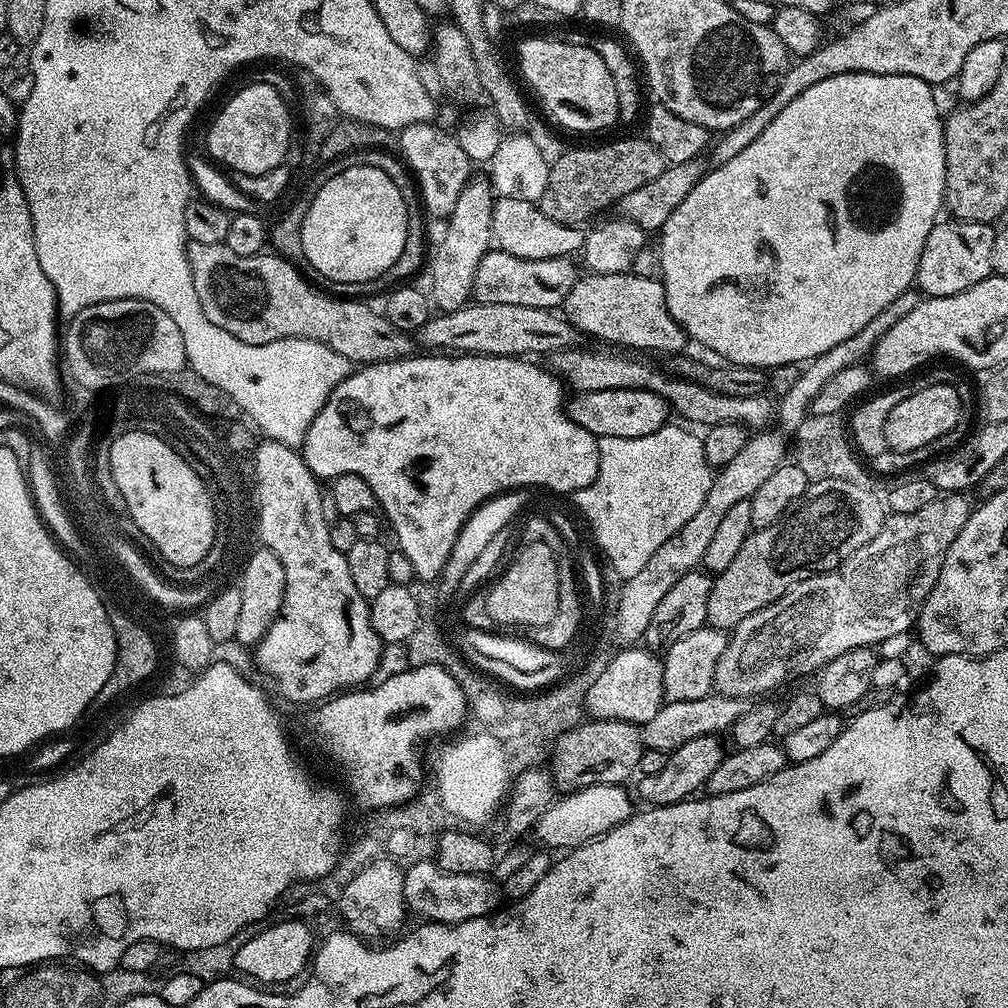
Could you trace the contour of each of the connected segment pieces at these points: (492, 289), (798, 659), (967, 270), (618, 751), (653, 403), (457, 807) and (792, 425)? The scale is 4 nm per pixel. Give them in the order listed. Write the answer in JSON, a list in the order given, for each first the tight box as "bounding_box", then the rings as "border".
[{"bounding_box":[471,250,578,310],"border":[[[489,250],[482,258],[482,262],[478,262],[478,270],[472,279],[471,295],[478,304],[502,302],[506,306],[534,306],[556,310],[563,305],[566,294],[570,294],[570,290],[576,285],[578,279],[578,271],[576,272],[571,262],[571,259],[565,257],[537,258],[531,261],[530,258],[518,258],[499,250]]]},{"bounding_box":[714,494,973,698],"border":[[[944,494],[934,502],[930,502],[930,506],[922,506],[922,510],[914,510],[914,514],[889,515],[885,519],[884,527],[881,528],[880,533],[870,542],[866,542],[866,546],[854,550],[854,554],[850,554],[850,558],[843,560],[837,568],[829,572],[819,572],[817,576],[806,578],[800,584],[795,584],[781,600],[776,600],[770,606],[766,606],[762,610],[750,614],[750,618],[742,621],[731,635],[729,635],[726,650],[722,650],[722,658],[718,658],[718,666],[714,666],[715,691],[721,696],[760,698],[763,697],[760,696],[763,692],[772,692],[775,688],[782,687],[791,676],[806,676],[810,672],[812,672],[811,674],[819,673],[820,669],[825,668],[831,660],[838,658],[838,654],[846,654],[855,648],[878,646],[886,638],[894,638],[894,634],[908,632],[915,625],[916,617],[920,615],[920,607],[926,602],[926,598],[930,594],[934,582],[938,582],[938,574],[942,570],[942,562],[946,558],[946,550],[950,550],[954,538],[958,538],[962,526],[972,514],[973,505],[971,503],[968,504],[968,498],[964,494]]]},{"bounding_box":[915,219,997,297],"border":[[[941,219],[930,230],[930,234],[926,234],[922,258],[918,258],[915,287],[925,297],[962,294],[962,290],[970,290],[970,286],[978,286],[978,282],[993,275],[994,238],[997,229],[992,224],[947,219]]]},{"bounding_box":[551,720,644,793],"border":[[[593,720],[581,722],[575,728],[566,730],[551,745],[553,781],[561,793],[577,792],[579,788],[595,784],[624,784],[640,767],[640,755],[644,753],[644,734],[641,725],[625,720]]]},{"bounding_box":[567,390,670,438],"border":[[[594,390],[576,392],[567,401],[568,417],[591,436],[614,438],[642,438],[654,434],[662,425],[669,423],[670,409],[667,400],[650,390]]]},{"bounding_box":[435,730,512,830],"border":[[[483,730],[477,733],[477,736],[461,735],[456,738],[461,740],[448,742],[453,744],[448,744],[441,750],[440,761],[436,764],[435,787],[440,804],[453,821],[467,825],[472,830],[480,830],[483,824],[497,819],[508,798],[512,780],[510,761],[500,743]]]},{"bounding_box":[778,290,921,431],"border":[[[916,290],[898,294],[898,298],[894,298],[894,302],[890,302],[890,306],[886,306],[886,310],[882,310],[882,314],[870,318],[870,322],[866,322],[866,326],[862,326],[862,330],[858,330],[858,334],[854,334],[854,338],[846,338],[843,342],[838,342],[838,346],[826,350],[826,354],[818,354],[812,360],[807,361],[802,368],[804,373],[785,390],[780,404],[778,400],[778,424],[780,420],[781,426],[786,431],[794,431],[803,422],[804,415],[809,415],[818,390],[822,390],[822,386],[826,386],[826,382],[830,382],[830,378],[834,378],[834,374],[838,374],[838,370],[867,361],[877,342],[890,331],[890,326],[902,322],[902,318],[906,318],[906,314],[911,314],[919,306],[921,299],[921,293]]]}]

